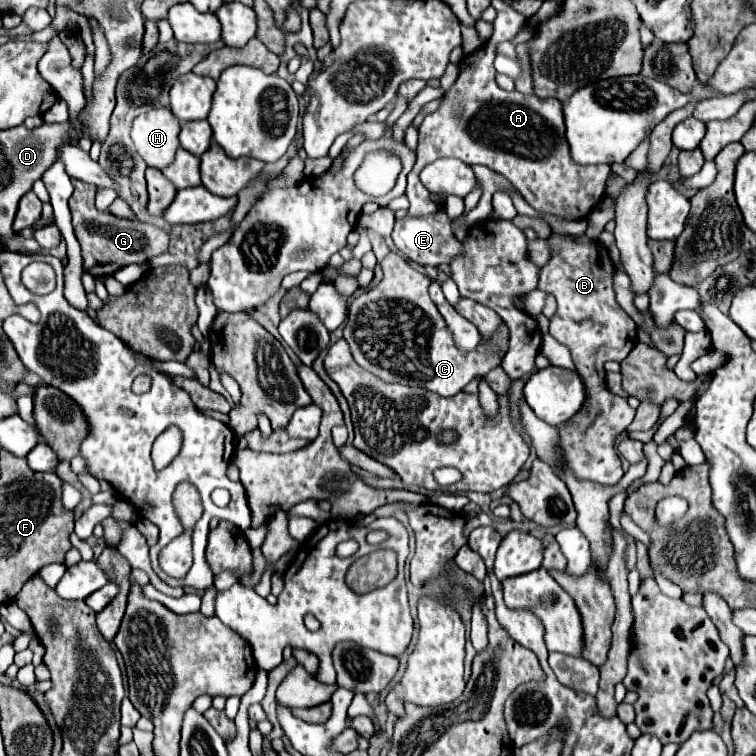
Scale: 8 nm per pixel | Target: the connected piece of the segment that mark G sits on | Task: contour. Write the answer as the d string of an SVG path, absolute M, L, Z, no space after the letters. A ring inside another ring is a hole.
M74 181L74 195L70 197L70 211L72 211L72 225L74 233L82 247L82 259L84 259L84 271L90 271L94 265L104 265L104 275L112 275L124 265L132 263L146 263L156 255L162 255L168 251L170 237L160 227L140 223L140 221L128 221L114 217L110 213L100 213L94 207L94 195L96 185L88 185L84 181Z

